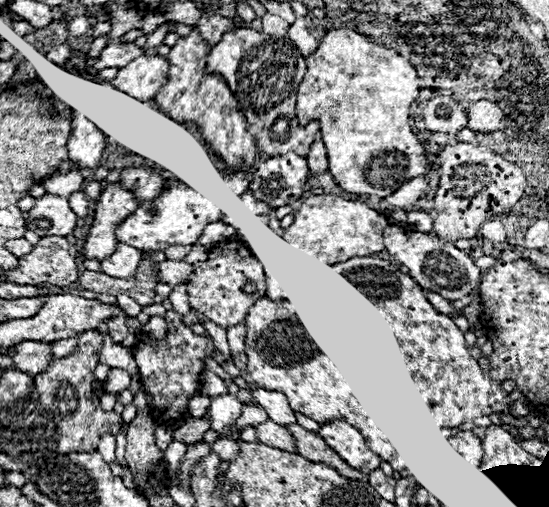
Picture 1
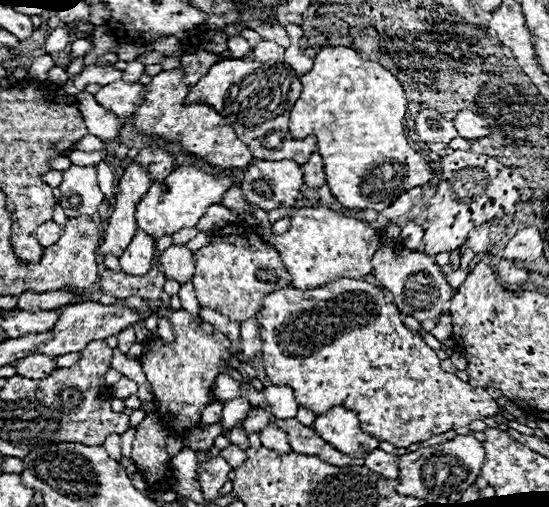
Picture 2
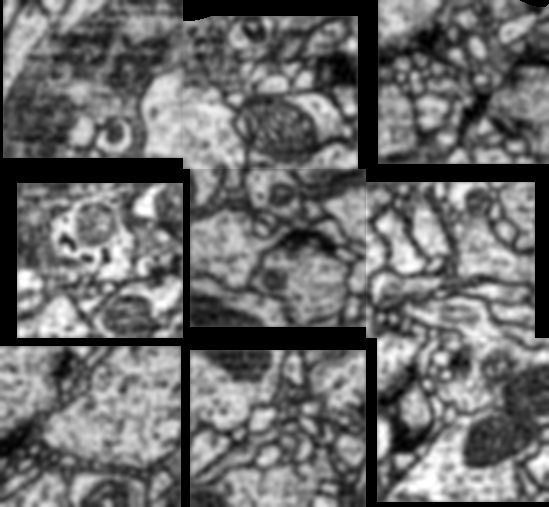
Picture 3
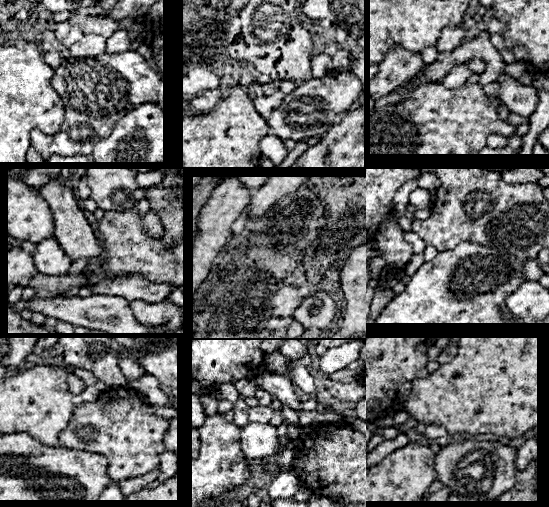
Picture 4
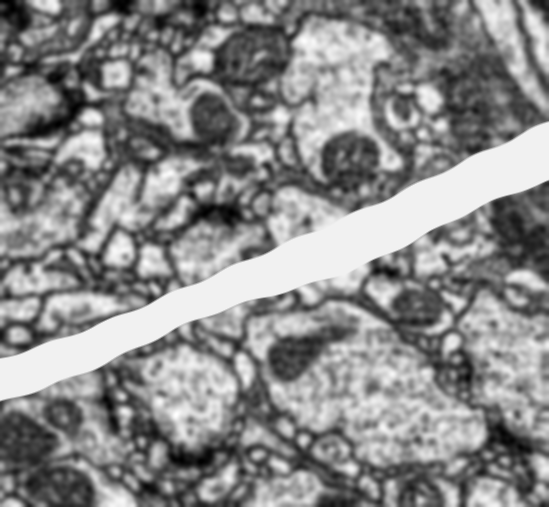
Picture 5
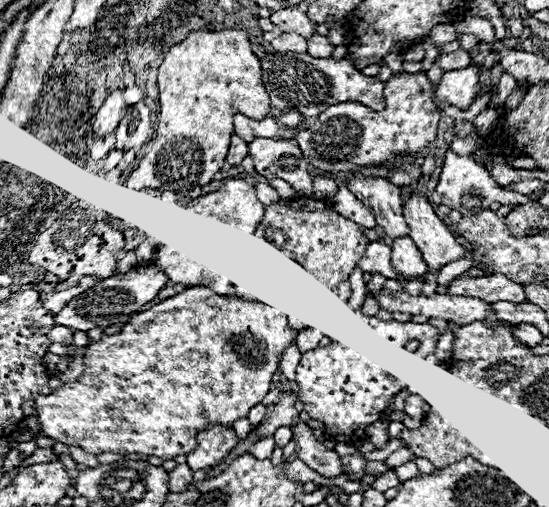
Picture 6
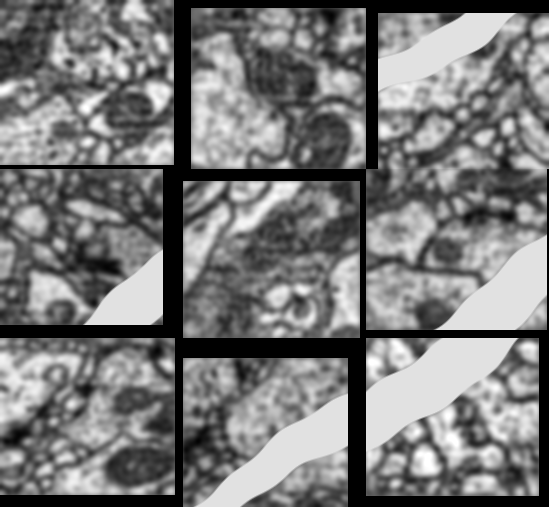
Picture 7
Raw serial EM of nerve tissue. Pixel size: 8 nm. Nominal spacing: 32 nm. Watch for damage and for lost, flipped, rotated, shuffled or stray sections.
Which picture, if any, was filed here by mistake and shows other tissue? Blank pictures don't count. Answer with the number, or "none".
none

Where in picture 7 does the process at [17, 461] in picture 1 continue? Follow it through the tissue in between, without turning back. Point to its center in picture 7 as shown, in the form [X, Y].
[128, 398]

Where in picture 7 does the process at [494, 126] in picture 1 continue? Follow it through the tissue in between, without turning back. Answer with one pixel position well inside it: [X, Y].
[276, 298]

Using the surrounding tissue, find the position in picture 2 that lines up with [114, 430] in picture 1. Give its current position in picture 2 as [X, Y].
[121, 429]

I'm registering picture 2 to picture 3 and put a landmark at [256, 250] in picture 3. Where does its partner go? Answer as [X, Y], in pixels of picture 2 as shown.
[288, 246]

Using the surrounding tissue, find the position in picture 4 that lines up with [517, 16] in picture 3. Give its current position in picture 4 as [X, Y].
[341, 344]

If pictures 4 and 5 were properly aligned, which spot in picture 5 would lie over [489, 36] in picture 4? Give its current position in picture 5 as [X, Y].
[244, 422]

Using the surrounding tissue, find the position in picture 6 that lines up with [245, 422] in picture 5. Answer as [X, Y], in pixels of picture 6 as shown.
[293, 404]

